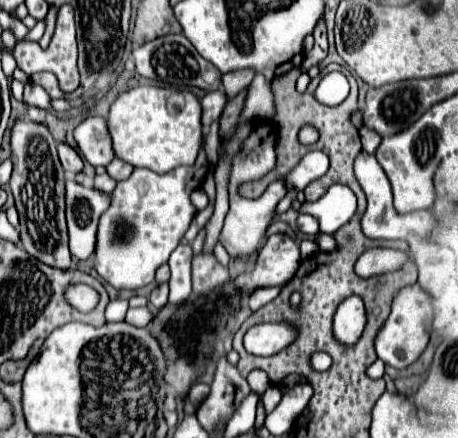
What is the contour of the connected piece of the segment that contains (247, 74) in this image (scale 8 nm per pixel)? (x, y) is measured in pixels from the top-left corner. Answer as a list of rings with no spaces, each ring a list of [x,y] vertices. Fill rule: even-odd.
[[[250,68],[248,70],[232,70],[232,72],[224,74],[222,82],[224,82],[224,90],[226,90],[228,98],[232,98],[240,90],[244,90],[252,82],[254,76],[256,76],[256,72],[250,70]]]

